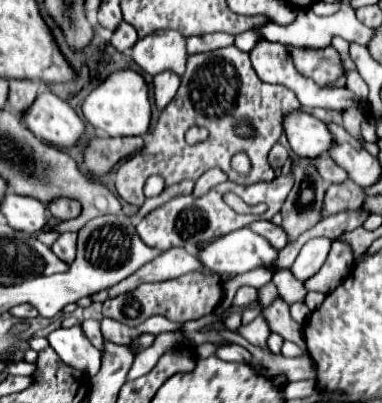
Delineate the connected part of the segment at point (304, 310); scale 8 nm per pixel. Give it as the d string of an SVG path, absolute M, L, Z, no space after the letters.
M294 303L294 305L290 307L290 315L292 315L292 319L294 319L294 321L304 323L304 321L306 321L306 317L310 315L310 309L308 309L304 303Z

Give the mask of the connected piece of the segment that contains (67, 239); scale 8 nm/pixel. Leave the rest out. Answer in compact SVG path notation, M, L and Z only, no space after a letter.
M62 233L58 241L54 241L54 247L50 247L62 261L72 263L76 255L76 233Z

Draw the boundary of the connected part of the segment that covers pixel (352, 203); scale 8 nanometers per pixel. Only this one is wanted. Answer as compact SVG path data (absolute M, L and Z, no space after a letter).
M346 179L338 185L330 185L326 191L326 201L324 201L324 209L322 215L334 215L338 211L346 211L346 209L360 209L362 203L366 201L366 193L362 187L354 185L354 181Z

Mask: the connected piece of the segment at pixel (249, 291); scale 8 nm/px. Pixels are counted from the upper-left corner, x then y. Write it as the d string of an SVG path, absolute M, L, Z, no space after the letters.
M240 287L232 305L234 305L234 307L246 307L246 305L250 305L252 301L256 301L256 289L254 289L254 287Z

